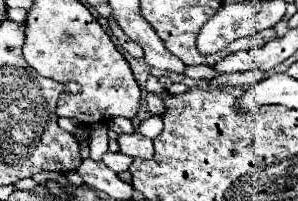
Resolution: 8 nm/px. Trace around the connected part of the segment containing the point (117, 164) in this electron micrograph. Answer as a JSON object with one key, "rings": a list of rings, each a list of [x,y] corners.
{"rings":[[[106,152],[102,161],[116,174],[120,174],[120,172],[124,172],[124,170],[128,170],[128,166],[132,164],[132,158],[130,156],[126,156],[126,154],[122,154],[122,152]]]}

